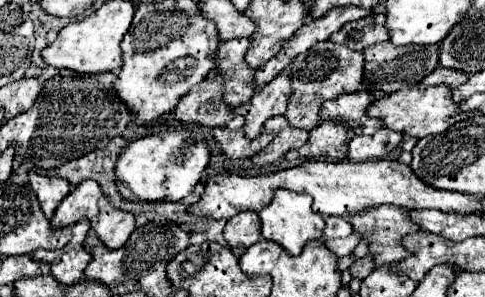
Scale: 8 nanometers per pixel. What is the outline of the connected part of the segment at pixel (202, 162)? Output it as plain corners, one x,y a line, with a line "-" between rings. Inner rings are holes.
161,127
157,133
131,141
119,155
115,175
117,187
125,199
131,201
179,201
193,193
193,187
201,181
201,173
209,165
211,145
199,135
197,127

